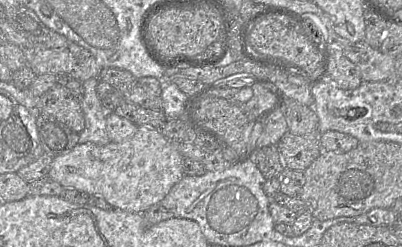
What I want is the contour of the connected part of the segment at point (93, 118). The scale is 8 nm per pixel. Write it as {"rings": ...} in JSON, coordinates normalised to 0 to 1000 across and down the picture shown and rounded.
{"rings":[[[244,316],[204,336],[199,421],[209,470],[209,522],[197,538],[194,579],[231,579],[246,591],[274,575],[264,526],[264,462],[241,389]]]}

